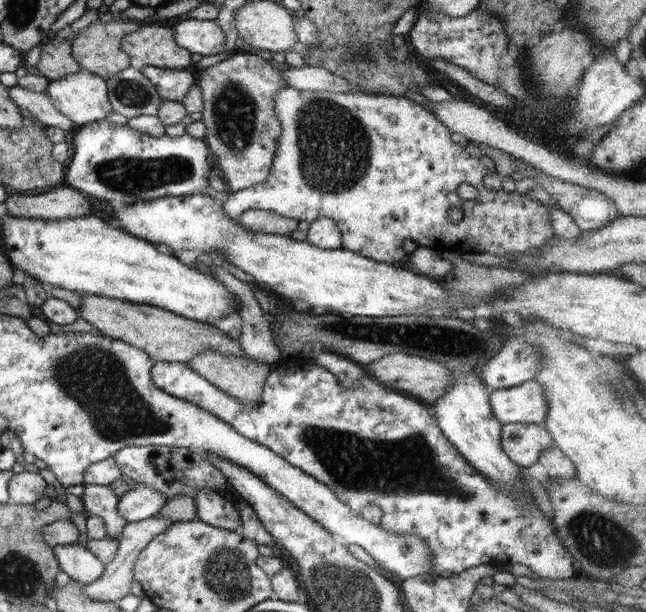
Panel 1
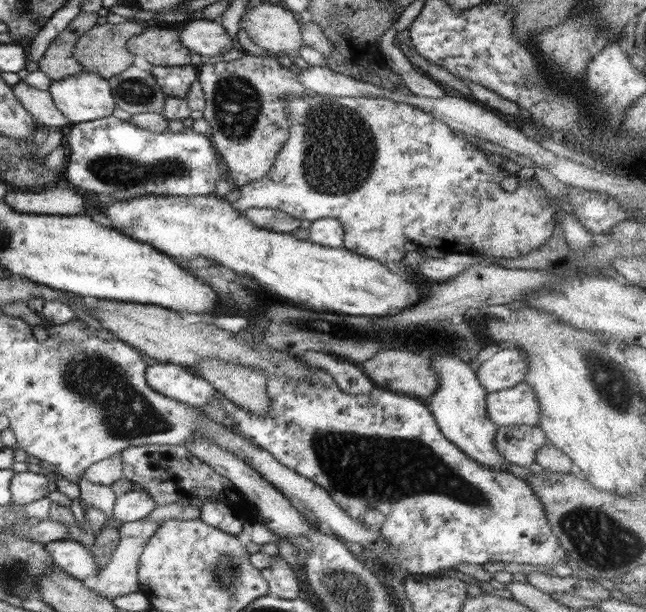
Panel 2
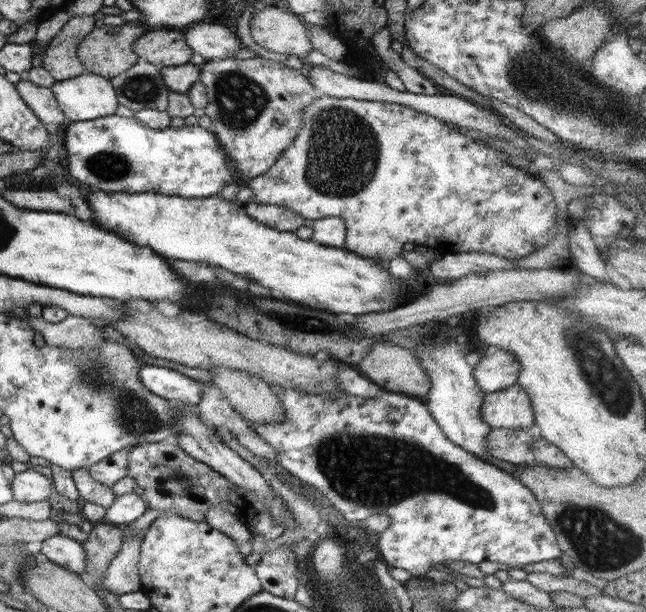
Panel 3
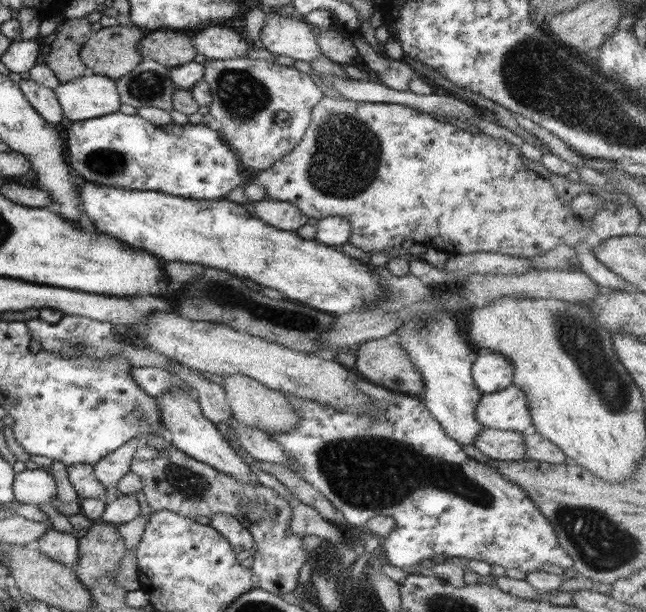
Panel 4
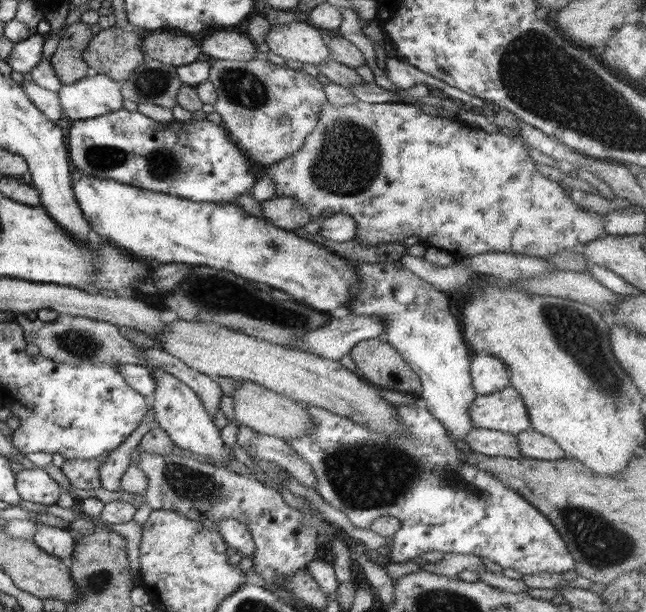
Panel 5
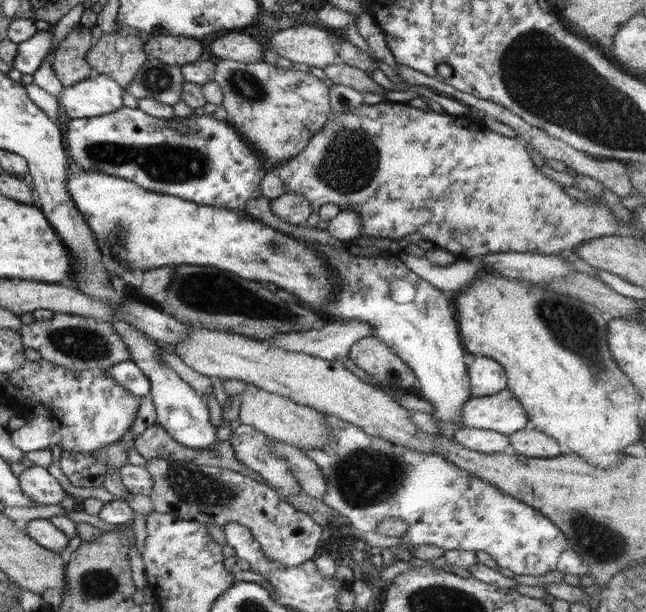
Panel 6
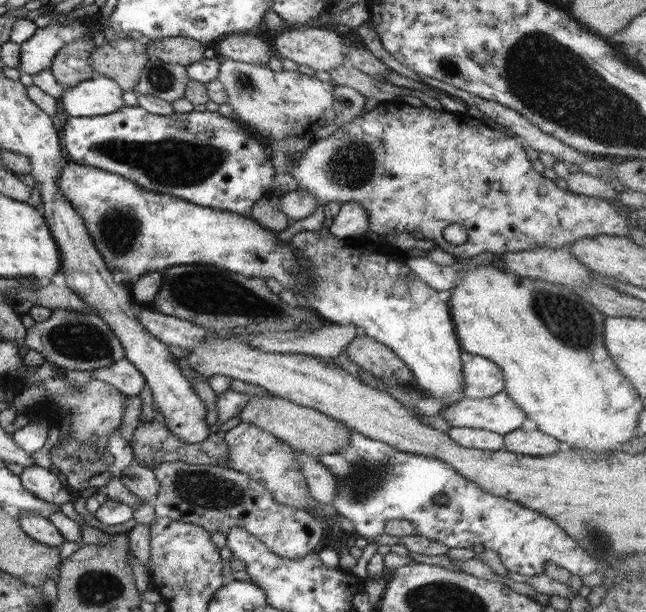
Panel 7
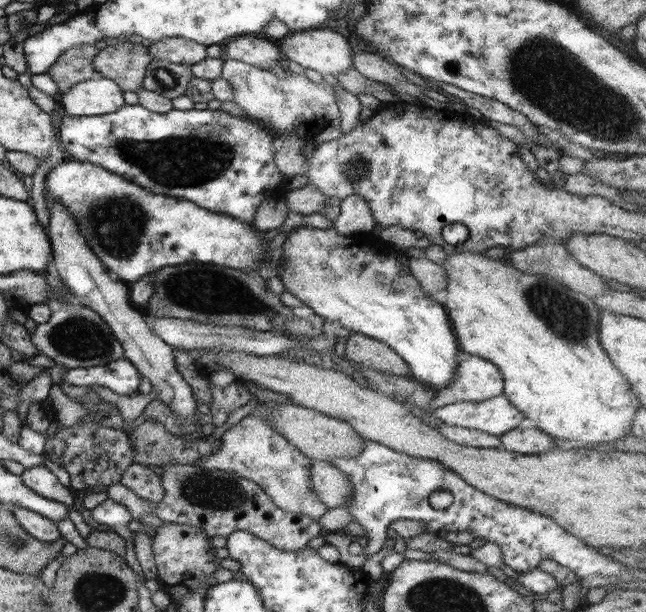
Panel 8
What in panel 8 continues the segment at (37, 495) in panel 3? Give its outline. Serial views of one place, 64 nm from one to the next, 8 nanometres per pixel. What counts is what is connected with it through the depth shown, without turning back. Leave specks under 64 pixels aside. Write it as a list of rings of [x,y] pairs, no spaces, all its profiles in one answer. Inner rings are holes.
[[[48,467],[26,468],[21,477],[23,483],[27,484],[28,488],[37,492],[40,496],[63,502],[69,507],[74,506],[75,491],[62,485]]]

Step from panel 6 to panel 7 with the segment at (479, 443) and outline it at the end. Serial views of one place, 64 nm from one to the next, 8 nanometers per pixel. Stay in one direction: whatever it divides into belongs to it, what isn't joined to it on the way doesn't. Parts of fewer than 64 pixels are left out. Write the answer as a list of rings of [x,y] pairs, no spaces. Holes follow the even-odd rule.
[[[452,427],[447,435],[466,448],[477,448],[483,451],[508,451],[503,435],[496,432],[475,430],[474,428]]]

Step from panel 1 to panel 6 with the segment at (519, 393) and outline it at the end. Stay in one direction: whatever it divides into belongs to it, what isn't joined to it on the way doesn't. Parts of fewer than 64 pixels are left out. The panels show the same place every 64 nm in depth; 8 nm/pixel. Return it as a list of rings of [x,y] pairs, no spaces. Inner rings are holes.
[[[505,388],[492,396],[470,397],[462,408],[462,427],[511,435],[529,422],[525,408],[511,390]]]

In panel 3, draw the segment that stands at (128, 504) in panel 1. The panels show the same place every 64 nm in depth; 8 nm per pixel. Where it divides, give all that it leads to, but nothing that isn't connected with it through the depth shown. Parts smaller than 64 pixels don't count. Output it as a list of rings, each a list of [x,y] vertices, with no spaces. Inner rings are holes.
[[[136,493],[123,494],[117,496],[114,502],[105,509],[105,519],[112,525],[120,527],[126,526],[140,518],[150,506]]]

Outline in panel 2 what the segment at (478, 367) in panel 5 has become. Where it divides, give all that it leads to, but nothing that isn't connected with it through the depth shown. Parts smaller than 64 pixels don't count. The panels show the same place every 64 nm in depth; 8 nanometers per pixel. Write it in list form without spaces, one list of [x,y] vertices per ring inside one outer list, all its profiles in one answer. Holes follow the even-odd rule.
[[[505,345],[493,358],[481,364],[476,374],[488,392],[498,392],[524,381],[527,372],[528,357],[522,349]]]

